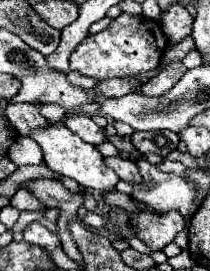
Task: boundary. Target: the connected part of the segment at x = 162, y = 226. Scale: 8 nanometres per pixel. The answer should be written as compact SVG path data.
M167 212L161 216L141 214L137 220L137 238L141 238L151 250L163 250L181 230L185 230L185 218L179 212Z

